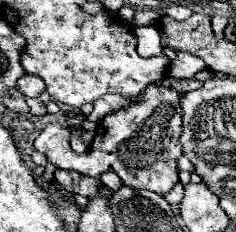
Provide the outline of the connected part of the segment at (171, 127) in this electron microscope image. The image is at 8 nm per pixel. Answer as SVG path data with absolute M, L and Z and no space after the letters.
M152 83L146 87L146 93L142 93L142 97L136 97L138 103L126 109L114 111L98 123L96 137L92 145L88 147L88 153L80 153L80 155L74 153L70 147L68 129L56 123L44 127L44 131L34 141L34 149L44 153L48 161L60 169L78 171L90 177L100 177L102 173L112 171L128 187L148 189L148 191L166 195L178 181L176 159L182 155L182 149L178 143L180 129L182 129L180 113L178 113L180 99L182 99L182 93L176 93L172 89L164 89Z

